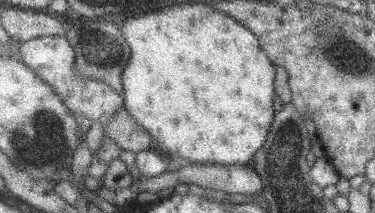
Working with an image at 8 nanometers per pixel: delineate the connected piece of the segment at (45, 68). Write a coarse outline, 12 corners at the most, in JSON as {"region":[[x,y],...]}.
{"region":[[66,36],[23,43],[22,59],[75,114],[106,126],[94,160],[112,164],[122,148],[108,126],[127,98],[75,69]]}

